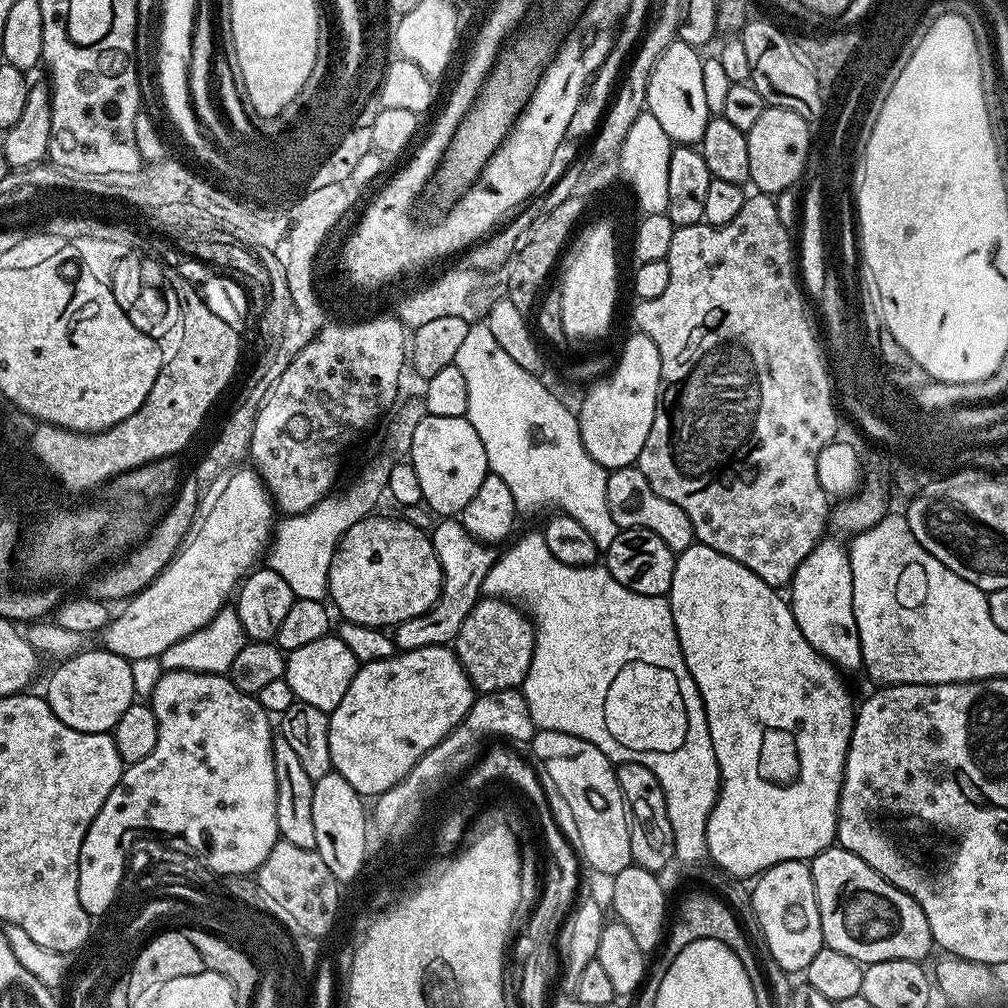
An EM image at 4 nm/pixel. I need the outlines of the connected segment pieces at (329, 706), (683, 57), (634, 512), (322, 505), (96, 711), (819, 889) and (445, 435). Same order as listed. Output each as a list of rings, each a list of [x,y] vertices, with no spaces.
[[[329,634],[318,638],[318,642],[298,646],[298,650],[287,653],[284,679],[288,681],[290,690],[294,690],[299,703],[318,706],[318,710],[330,714],[338,706],[338,702],[346,698],[346,690],[350,690],[350,682],[354,682],[357,667],[355,654],[350,647],[336,634]]]
[[[677,38],[659,56],[647,83],[647,111],[654,114],[673,143],[680,146],[697,145],[712,117],[706,103],[702,62],[699,49]]]
[[[633,466],[630,468],[614,468],[608,473],[606,482],[606,502],[610,506],[610,518],[614,518],[617,529],[645,528],[654,530],[666,546],[677,554],[686,551],[696,540],[694,526],[690,526],[690,518],[686,518],[686,510],[682,506],[674,506],[674,502],[666,502],[662,494],[654,494],[650,482]]]
[[[378,457],[361,472],[360,480],[354,481],[345,490],[344,496],[329,494],[301,516],[281,519],[281,524],[279,521],[275,525],[274,535],[266,552],[266,564],[282,578],[286,578],[295,599],[324,600],[328,596],[330,562],[334,558],[336,548],[340,545],[346,530],[354,526],[354,522],[364,520],[379,509],[376,507],[380,504],[380,495],[385,495],[393,463],[393,457]]]
[[[81,650],[69,656],[48,680],[48,705],[74,730],[83,732],[111,732],[118,718],[137,699],[136,680],[132,677],[133,665],[118,654],[107,650],[87,652]]]
[[[833,846],[822,850],[810,861],[814,890],[818,898],[818,914],[822,918],[822,934],[827,947],[846,954],[865,966],[887,960],[923,961],[928,951],[933,951],[932,931],[922,914],[920,903],[900,888],[895,888],[885,876],[879,876],[858,854]]]
[[[424,416],[422,422],[414,426],[410,463],[418,473],[418,483],[422,485],[423,503],[429,504],[440,518],[455,517],[461,512],[466,502],[474,498],[478,486],[482,486],[482,478],[490,474],[482,438],[478,438],[478,430],[474,430],[467,416]]]

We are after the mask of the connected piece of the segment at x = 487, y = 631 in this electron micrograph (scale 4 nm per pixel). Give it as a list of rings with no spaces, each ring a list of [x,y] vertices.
[[[481,598],[462,622],[454,641],[454,651],[477,693],[519,689],[534,658],[535,637],[535,627],[523,608],[511,600]]]

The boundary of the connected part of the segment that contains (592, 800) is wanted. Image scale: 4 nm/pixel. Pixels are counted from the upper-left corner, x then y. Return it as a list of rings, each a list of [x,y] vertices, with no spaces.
[[[537,731],[530,741],[532,752],[544,763],[544,772],[552,779],[554,787],[560,791],[562,799],[568,803],[568,812],[576,823],[576,836],[578,852],[583,863],[588,864],[596,872],[605,872],[608,878],[614,877],[622,870],[626,870],[633,864],[632,847],[630,846],[630,830],[628,829],[628,810],[624,806],[624,795],[618,786],[616,769],[613,761],[598,750],[590,742],[582,738],[574,738],[574,734],[562,734],[561,732]]]

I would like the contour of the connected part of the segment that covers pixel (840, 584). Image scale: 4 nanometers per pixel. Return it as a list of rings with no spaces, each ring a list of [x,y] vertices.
[[[825,538],[820,540],[814,550],[810,550],[808,557],[798,566],[790,585],[790,603],[792,613],[798,622],[798,630],[802,630],[802,638],[814,646],[819,656],[826,657],[831,664],[845,673],[859,669],[863,665],[862,642],[858,638],[858,622],[854,622],[854,578],[848,561],[848,548],[838,541]]]

